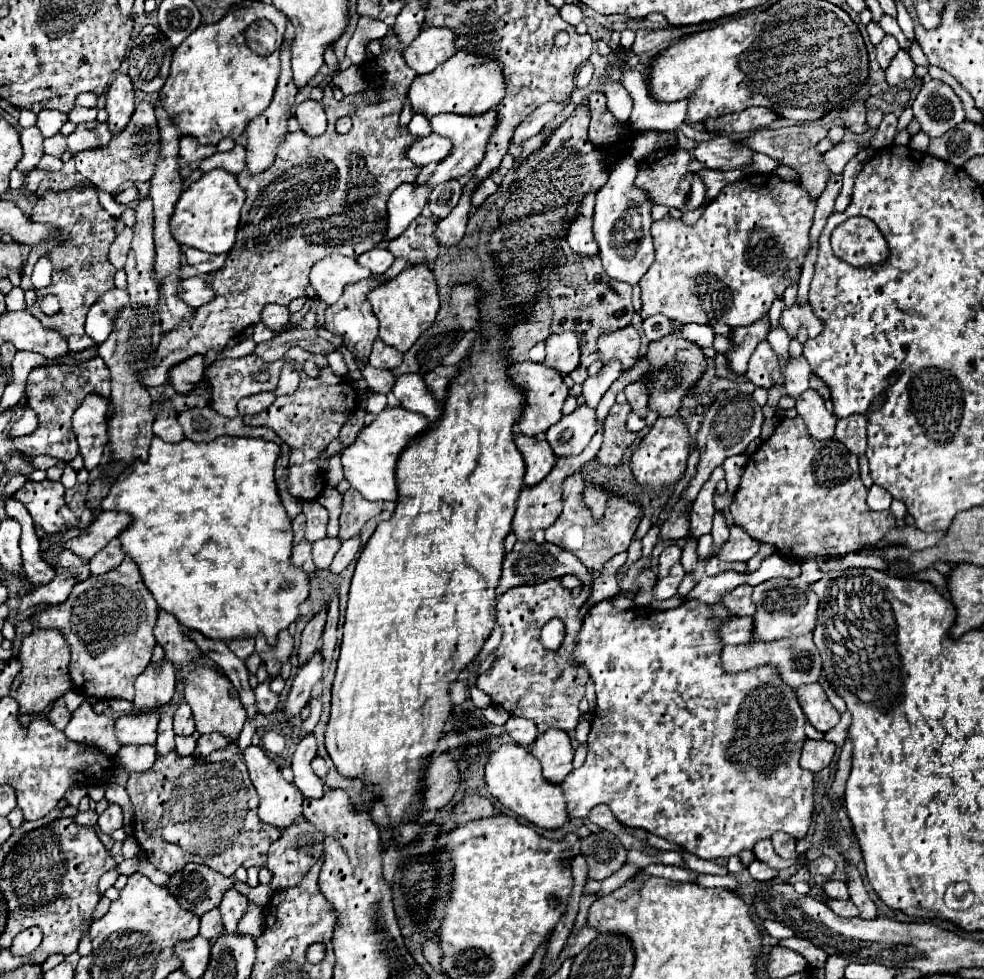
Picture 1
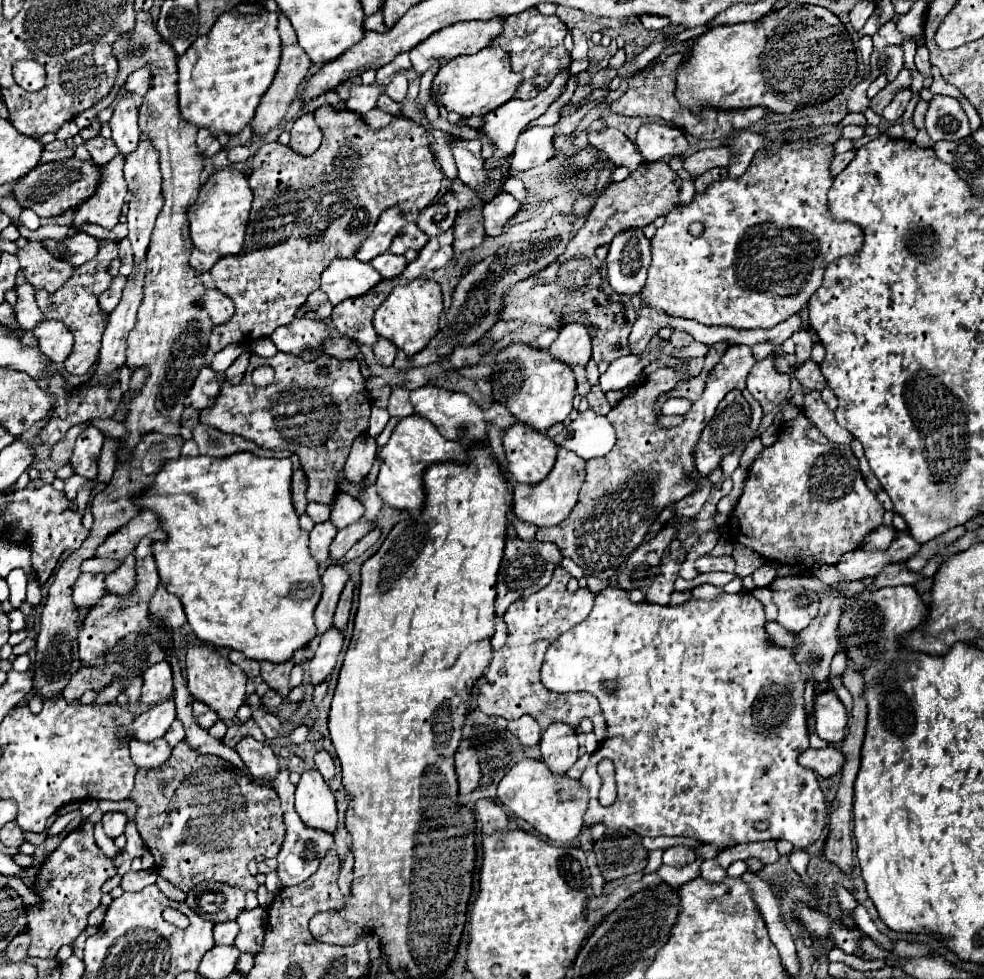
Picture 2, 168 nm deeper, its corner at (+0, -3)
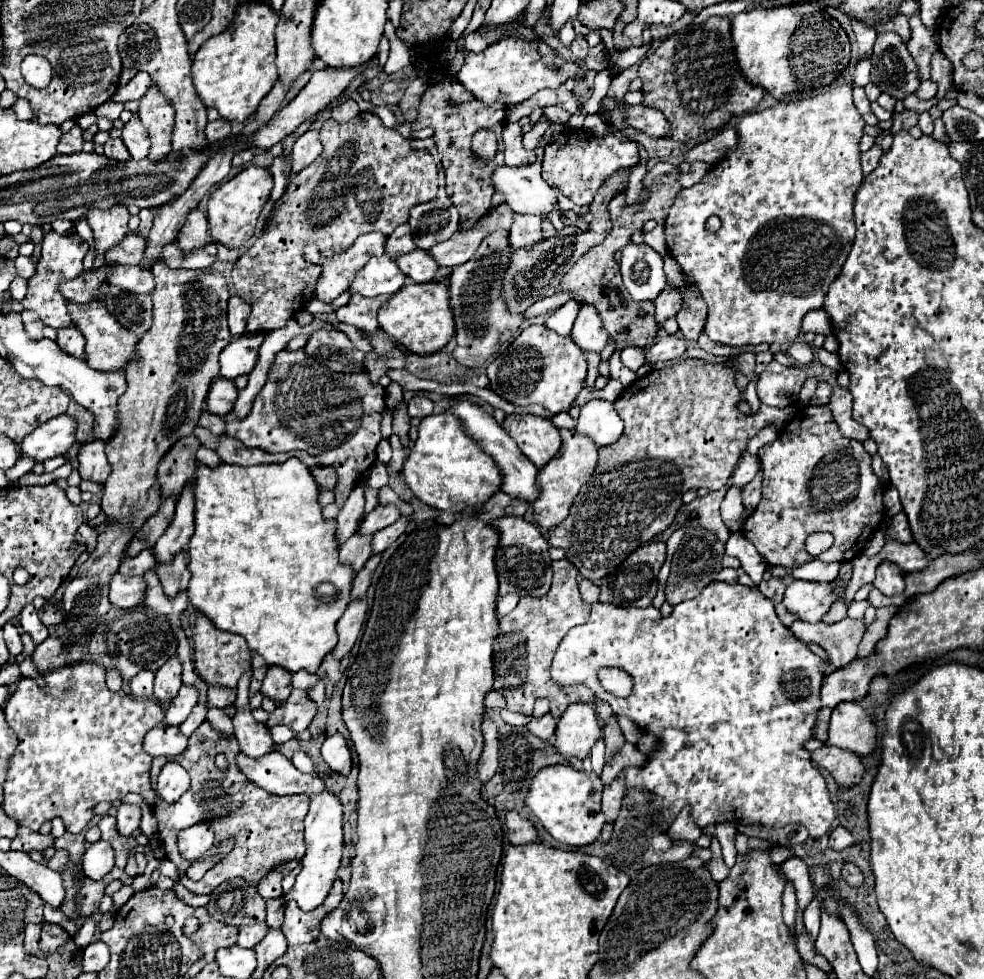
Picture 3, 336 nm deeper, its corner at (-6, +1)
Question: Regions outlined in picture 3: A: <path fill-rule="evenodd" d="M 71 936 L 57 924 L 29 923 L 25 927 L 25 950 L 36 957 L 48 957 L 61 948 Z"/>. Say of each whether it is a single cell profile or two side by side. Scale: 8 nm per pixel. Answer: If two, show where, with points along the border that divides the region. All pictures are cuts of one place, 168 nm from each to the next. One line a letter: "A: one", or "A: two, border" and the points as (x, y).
A: two, border (43, 923), (38, 942), (44, 956)

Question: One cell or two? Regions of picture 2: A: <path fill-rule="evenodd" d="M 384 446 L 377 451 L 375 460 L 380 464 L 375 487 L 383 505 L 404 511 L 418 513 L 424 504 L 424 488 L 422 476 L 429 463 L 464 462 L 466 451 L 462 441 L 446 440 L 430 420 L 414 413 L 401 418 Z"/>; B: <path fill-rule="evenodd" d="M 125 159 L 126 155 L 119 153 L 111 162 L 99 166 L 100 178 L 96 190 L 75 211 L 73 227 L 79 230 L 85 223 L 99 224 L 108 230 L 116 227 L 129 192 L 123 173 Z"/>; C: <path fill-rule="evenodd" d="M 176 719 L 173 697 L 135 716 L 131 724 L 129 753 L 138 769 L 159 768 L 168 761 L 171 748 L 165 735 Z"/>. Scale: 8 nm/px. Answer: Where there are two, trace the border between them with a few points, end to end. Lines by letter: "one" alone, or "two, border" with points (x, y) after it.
A: one
B: one
C: two, border (164, 737), (161, 736), (147, 742), (132, 738)

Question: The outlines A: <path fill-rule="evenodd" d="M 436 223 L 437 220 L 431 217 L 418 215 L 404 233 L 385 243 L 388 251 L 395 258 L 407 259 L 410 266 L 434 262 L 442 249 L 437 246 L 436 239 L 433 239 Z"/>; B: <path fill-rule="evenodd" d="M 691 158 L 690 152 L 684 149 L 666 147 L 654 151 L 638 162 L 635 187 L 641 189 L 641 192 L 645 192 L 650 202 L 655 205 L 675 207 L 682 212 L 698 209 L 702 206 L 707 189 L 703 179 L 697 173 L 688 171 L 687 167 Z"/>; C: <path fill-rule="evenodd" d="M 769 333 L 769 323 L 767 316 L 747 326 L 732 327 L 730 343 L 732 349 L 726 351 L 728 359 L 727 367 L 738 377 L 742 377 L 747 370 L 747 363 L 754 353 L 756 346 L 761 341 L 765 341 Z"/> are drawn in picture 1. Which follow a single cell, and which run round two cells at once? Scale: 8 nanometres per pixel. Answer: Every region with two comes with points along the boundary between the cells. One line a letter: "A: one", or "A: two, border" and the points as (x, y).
A: one
B: one
C: one

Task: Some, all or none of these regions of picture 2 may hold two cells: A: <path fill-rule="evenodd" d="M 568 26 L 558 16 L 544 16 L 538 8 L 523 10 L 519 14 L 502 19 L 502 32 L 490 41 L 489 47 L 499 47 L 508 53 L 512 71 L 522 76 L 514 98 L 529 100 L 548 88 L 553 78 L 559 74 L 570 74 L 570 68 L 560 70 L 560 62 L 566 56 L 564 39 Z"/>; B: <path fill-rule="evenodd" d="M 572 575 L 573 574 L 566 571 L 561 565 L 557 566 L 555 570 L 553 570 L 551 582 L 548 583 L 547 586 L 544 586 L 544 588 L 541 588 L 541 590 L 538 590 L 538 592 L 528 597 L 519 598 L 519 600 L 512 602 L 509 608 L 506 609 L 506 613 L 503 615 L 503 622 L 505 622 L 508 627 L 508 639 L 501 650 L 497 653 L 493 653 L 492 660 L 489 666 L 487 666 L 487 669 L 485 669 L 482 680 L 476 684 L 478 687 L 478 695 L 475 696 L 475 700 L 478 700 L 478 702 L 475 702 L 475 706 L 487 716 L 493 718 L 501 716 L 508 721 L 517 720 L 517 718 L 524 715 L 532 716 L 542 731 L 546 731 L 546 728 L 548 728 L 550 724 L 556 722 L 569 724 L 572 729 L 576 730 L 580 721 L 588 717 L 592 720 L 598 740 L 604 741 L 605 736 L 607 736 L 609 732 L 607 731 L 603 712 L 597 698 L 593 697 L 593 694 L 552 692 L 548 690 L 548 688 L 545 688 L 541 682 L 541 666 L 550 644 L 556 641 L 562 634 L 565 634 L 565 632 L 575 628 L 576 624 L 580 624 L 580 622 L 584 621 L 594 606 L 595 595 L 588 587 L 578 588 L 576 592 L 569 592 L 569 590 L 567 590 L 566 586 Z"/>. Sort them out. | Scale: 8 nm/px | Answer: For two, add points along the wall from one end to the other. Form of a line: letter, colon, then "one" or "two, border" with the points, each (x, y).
A: one
B: one

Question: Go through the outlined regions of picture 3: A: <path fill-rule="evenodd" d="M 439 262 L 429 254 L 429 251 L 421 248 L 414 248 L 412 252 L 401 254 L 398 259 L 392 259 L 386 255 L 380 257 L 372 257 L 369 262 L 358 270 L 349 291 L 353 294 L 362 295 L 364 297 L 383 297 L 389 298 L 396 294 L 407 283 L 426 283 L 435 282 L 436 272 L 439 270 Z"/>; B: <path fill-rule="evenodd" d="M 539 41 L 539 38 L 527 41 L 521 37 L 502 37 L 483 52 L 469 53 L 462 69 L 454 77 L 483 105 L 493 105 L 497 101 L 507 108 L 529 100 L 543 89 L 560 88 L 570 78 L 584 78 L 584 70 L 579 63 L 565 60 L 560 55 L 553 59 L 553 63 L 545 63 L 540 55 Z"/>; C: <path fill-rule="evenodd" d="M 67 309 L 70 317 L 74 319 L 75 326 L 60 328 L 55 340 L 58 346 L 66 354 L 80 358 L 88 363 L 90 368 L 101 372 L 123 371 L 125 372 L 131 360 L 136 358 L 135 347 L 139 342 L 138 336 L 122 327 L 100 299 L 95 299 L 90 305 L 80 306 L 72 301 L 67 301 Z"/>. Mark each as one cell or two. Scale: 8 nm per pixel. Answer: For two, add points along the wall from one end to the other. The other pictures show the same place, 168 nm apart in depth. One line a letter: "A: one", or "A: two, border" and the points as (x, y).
A: two, border (395, 259), (396, 265), (408, 281)
B: one
C: two, border (75, 324), (85, 339), (84, 359)

